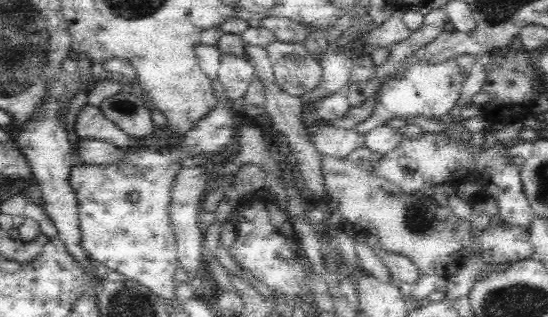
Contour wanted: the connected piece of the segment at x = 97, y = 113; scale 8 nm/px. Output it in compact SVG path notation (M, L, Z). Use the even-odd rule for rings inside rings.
M88 103L76 115L74 130L78 135L78 142L98 140L123 150L132 149L135 143L135 138L118 129L113 121L106 119L100 107L88 105Z

